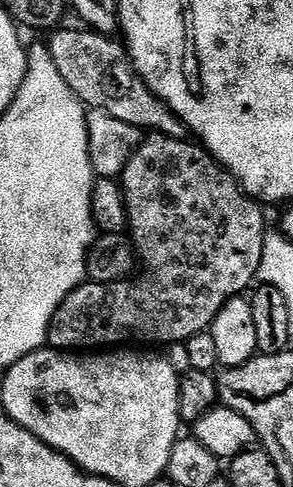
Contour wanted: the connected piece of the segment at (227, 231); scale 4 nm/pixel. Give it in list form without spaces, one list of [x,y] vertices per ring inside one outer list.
[[[148,133],[140,141],[135,154],[127,161],[121,175],[121,185],[123,188],[123,199],[127,205],[127,225],[129,227],[129,237],[134,245],[138,261],[141,263],[141,273],[138,275],[139,286],[134,286],[134,281],[124,280],[121,282],[93,282],[86,281],[82,286],[74,290],[71,295],[64,300],[57,308],[57,312],[51,321],[51,331],[47,333],[48,343],[54,349],[68,352],[79,352],[84,348],[119,348],[124,344],[147,344],[143,342],[175,342],[171,344],[183,344],[187,339],[206,334],[215,323],[217,312],[231,298],[246,295],[252,289],[251,281],[256,281],[259,265],[261,264],[261,252],[265,244],[265,236],[269,233],[269,226],[263,223],[264,207],[260,205],[251,195],[245,193],[243,187],[235,181],[234,176],[228,174],[202,145],[191,140],[182,138],[170,138],[164,134]]]

